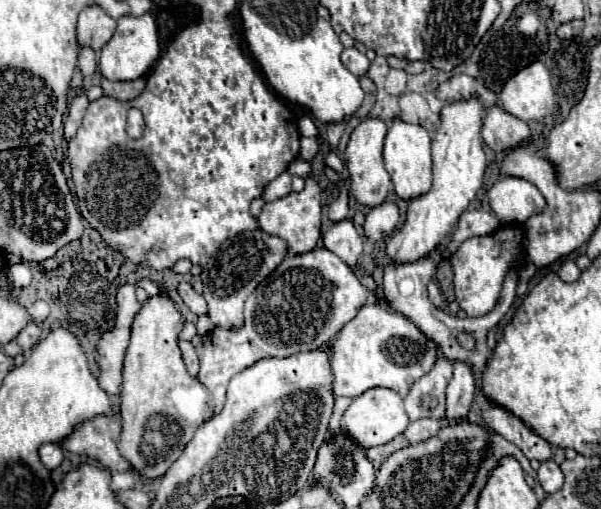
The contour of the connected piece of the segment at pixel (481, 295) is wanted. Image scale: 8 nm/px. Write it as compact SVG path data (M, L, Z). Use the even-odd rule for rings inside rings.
M501 224L493 234L489 236L475 236L465 240L457 252L451 256L451 266L455 272L455 296L459 302L459 308L467 316L485 316L491 312L499 300L501 282L511 266L517 262L517 246L523 240L523 230L519 224Z

